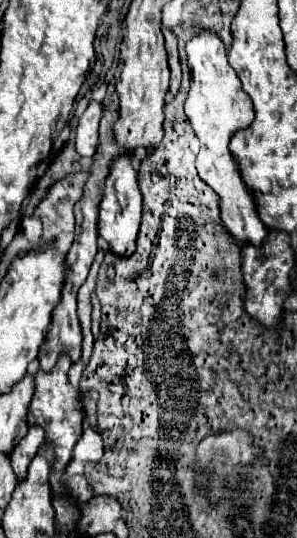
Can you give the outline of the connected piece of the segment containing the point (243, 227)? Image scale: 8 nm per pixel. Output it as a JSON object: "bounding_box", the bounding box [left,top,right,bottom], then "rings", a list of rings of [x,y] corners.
{"bounding_box":[186,28,266,246],"rings":[[[204,28],[202,32],[198,32],[186,44],[186,54],[188,54],[190,74],[192,74],[190,92],[186,98],[186,114],[202,144],[196,156],[198,174],[220,196],[222,224],[234,236],[236,244],[240,246],[244,244],[244,240],[250,240],[252,244],[262,244],[266,236],[266,226],[260,222],[256,208],[254,208],[254,200],[248,188],[244,186],[240,172],[228,150],[228,142],[232,134],[240,128],[248,128],[248,124],[252,122],[254,112],[252,112],[250,96],[242,90],[236,70],[228,64],[226,46],[214,30]]]}

